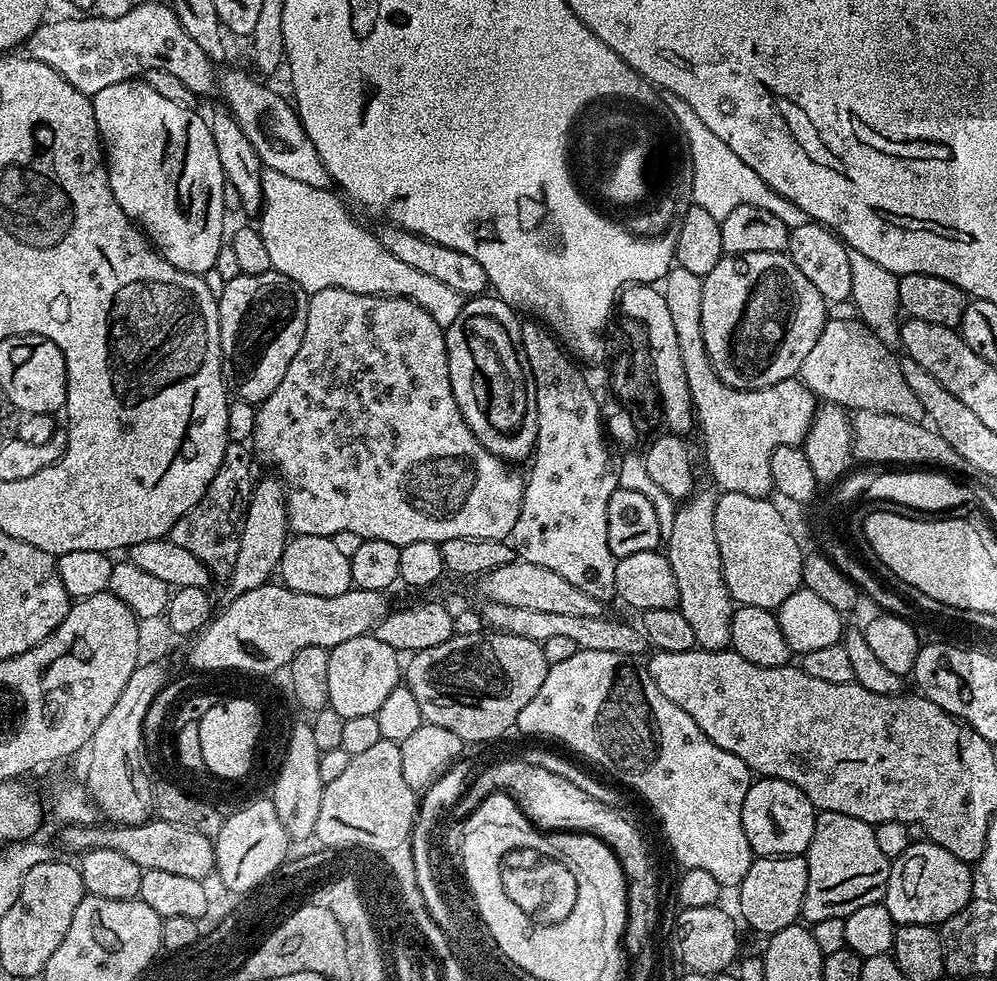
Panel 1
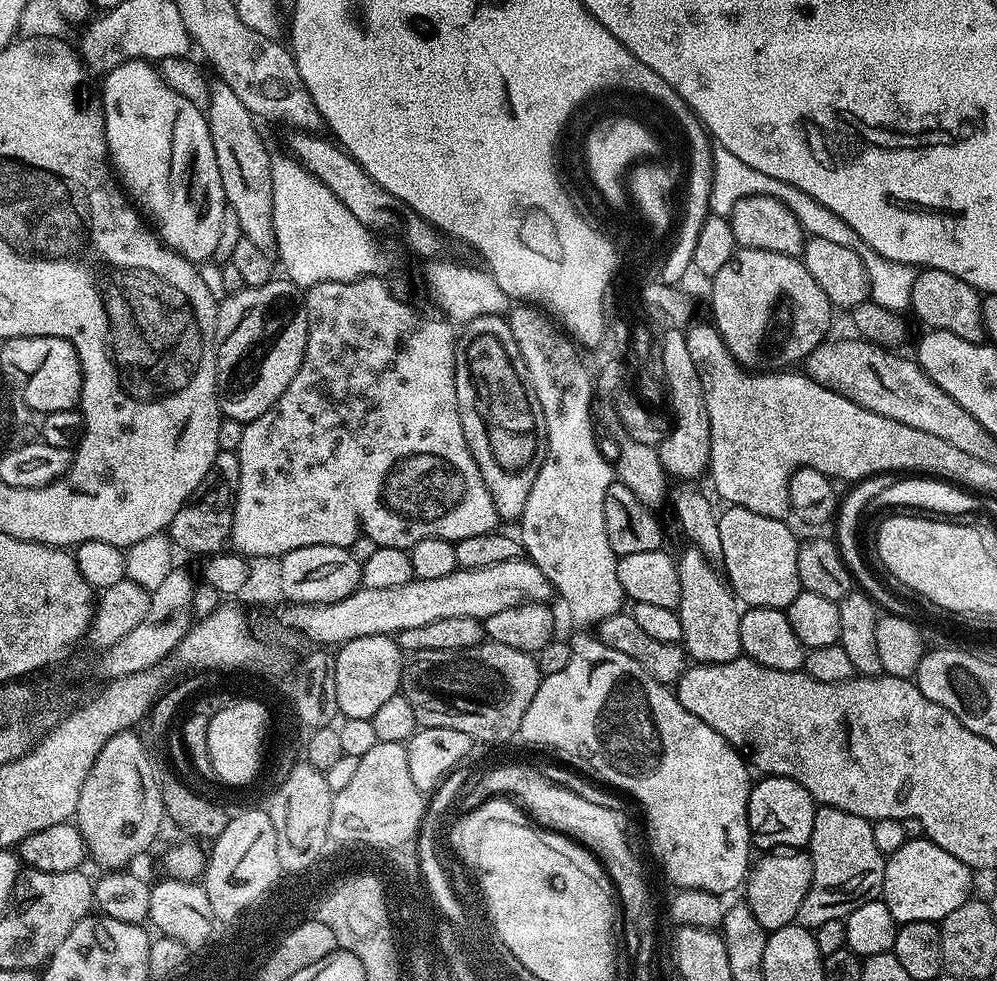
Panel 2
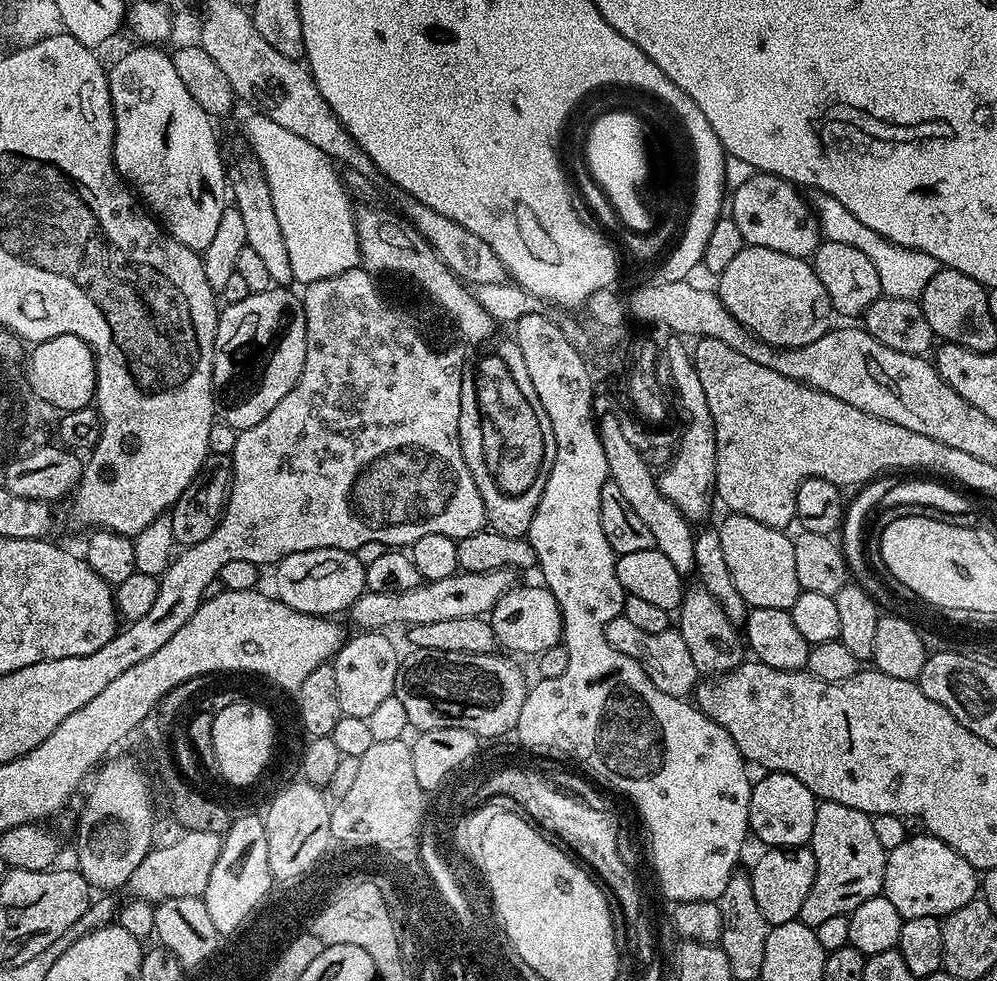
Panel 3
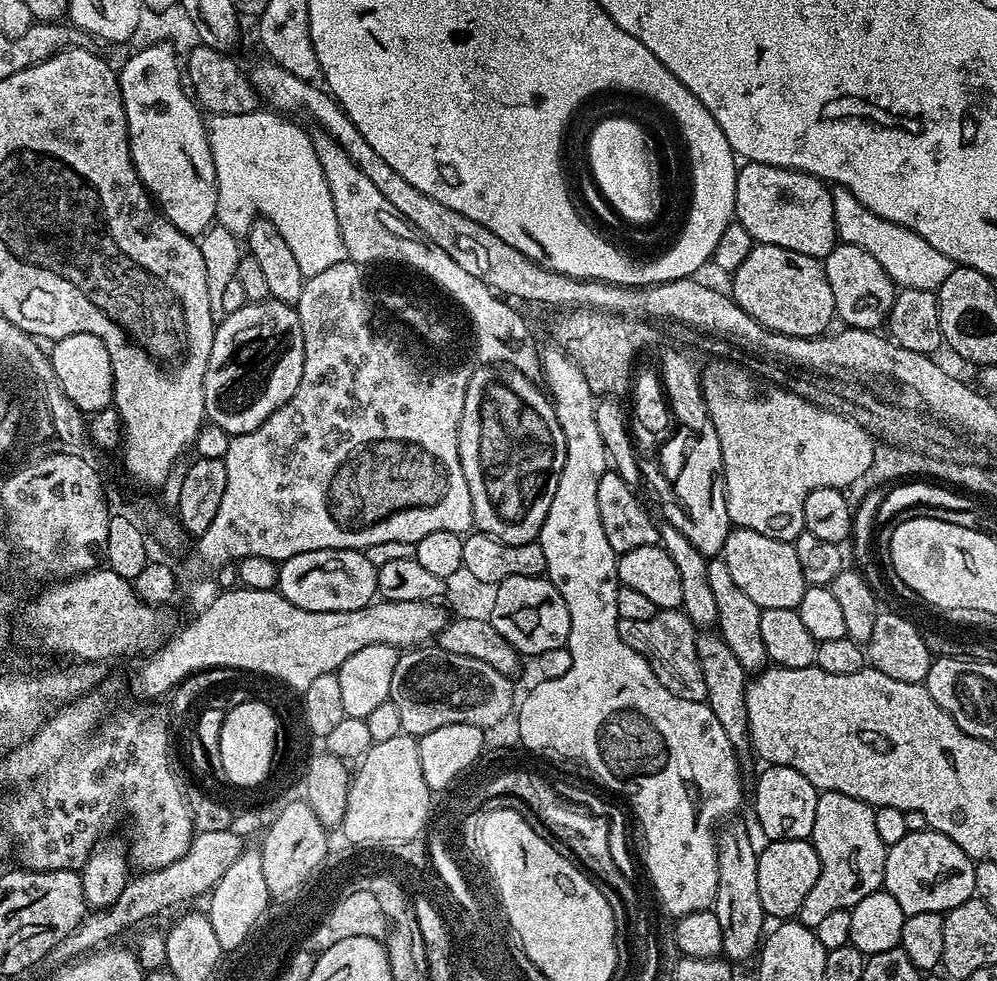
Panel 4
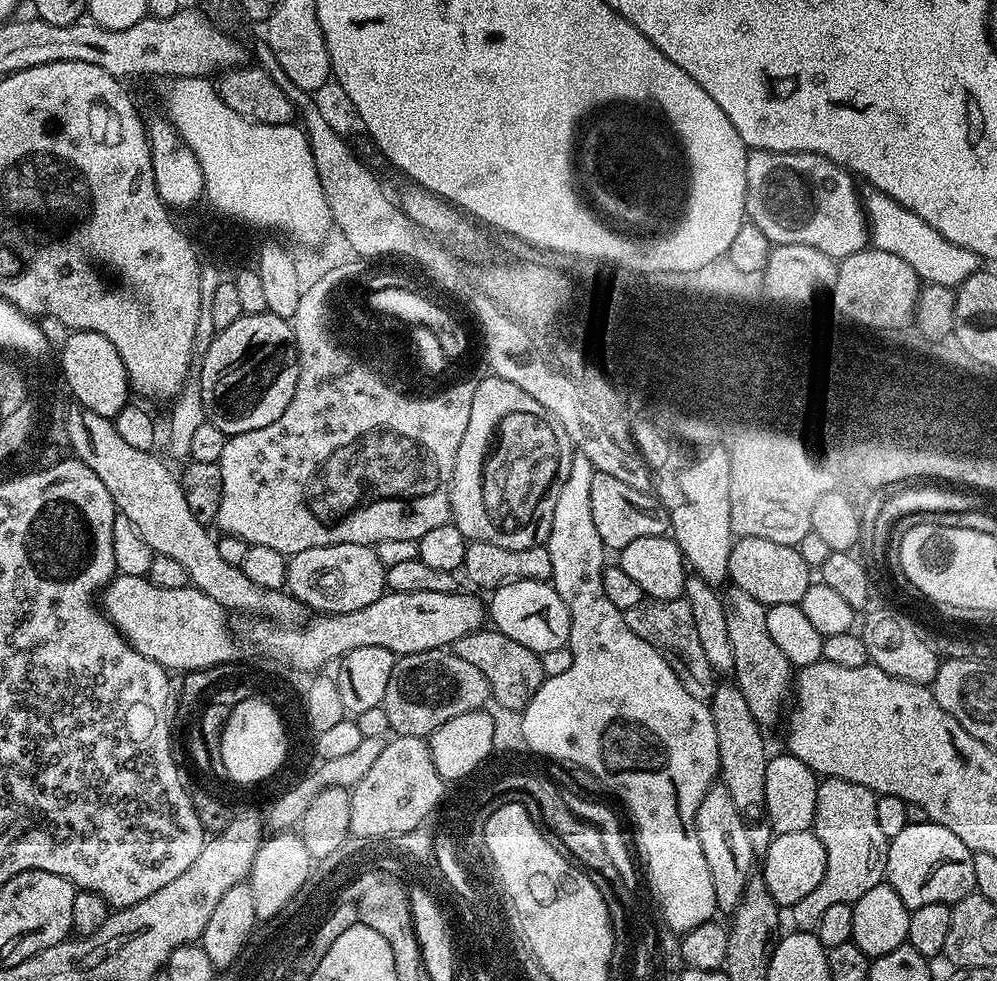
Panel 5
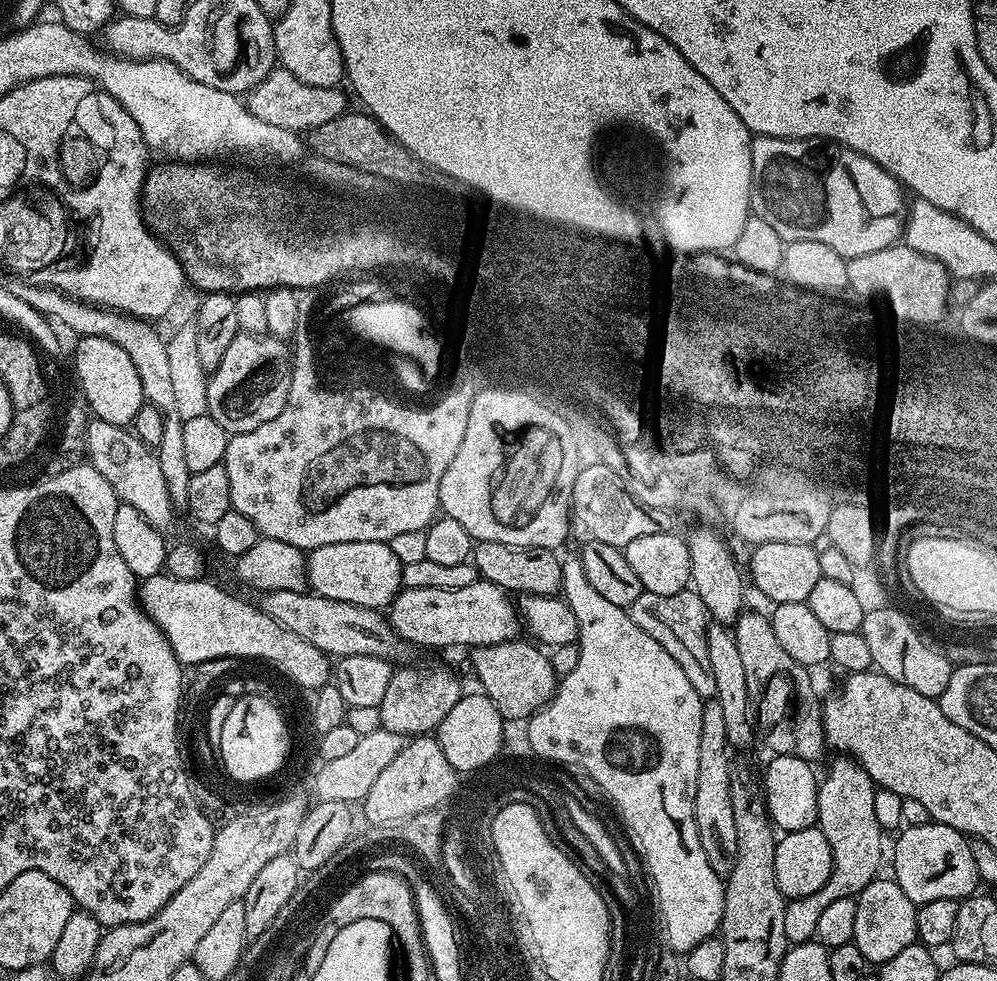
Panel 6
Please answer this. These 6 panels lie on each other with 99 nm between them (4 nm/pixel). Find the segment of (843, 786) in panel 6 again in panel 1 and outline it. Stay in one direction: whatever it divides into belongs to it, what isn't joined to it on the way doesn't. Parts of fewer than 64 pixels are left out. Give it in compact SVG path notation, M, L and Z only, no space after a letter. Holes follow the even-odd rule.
M820 812L806 859L808 881L800 915L809 925L823 922L825 918L843 920L862 906L883 901L892 861L882 854L878 841L874 839L873 825L850 818L850 814Z

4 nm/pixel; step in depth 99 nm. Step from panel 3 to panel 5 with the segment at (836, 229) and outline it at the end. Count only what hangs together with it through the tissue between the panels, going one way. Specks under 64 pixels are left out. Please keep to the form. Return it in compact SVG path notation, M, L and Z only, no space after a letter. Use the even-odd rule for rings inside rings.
M869 187L867 191L868 193L866 191L863 193L862 203L868 217L871 247L881 248L902 258L902 262L909 264L925 285L937 284L957 289L962 282L966 282L966 278L970 278L970 274L981 271L980 257L942 238L942 234L938 234L934 226L922 222L918 214L914 214L909 208L903 208L877 188Z

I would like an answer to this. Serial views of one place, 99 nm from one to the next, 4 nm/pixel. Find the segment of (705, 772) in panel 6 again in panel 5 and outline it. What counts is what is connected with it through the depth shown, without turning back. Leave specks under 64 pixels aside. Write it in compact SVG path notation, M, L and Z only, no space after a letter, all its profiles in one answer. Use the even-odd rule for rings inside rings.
M723 782L713 784L702 798L702 806L698 806L696 815L696 829L698 842L702 842L702 854L706 854L706 866L710 866L710 882L714 882L716 907L721 913L731 914L742 902L742 894L749 880L753 879L752 863L755 860L757 863L758 854L754 846L750 846L746 826L730 798L730 790L726 790Z

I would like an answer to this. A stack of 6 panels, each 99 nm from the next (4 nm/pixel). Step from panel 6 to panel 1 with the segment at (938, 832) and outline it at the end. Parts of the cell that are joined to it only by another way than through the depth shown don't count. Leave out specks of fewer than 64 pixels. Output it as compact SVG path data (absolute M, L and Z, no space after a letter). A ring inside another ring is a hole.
M913 842L909 844L908 849L899 858L892 861L890 878L882 902L886 906L886 910L890 910L890 918L898 926L901 924L939 926L944 923L946 918L950 918L950 914L958 914L958 910L962 910L962 906L966 906L974 898L974 891L972 892L973 869L971 872L968 869L971 867L965 861L954 858L954 854L950 854L950 850L931 842L923 843Z

